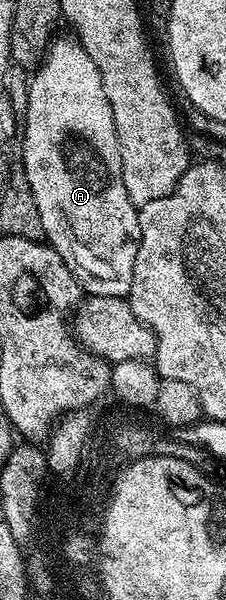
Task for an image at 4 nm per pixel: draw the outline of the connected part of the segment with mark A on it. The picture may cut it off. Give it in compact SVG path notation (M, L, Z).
M55 37L52 38L41 62L30 72L30 75L25 83L27 104L24 105L23 111L21 107L23 175L27 178L25 186L31 192L37 207L37 213L41 217L46 242L59 254L61 261L65 261L65 265L71 270L73 277L79 282L80 288L87 295L117 297L118 299L130 296L131 282L133 281L133 261L137 261L137 249L139 248L139 213L121 178L121 153L117 145L117 129L113 125L113 109L109 105L109 97L105 97L101 73L97 69L97 65L89 57L89 53L85 53L83 46L74 38L59 39L59 37Z

